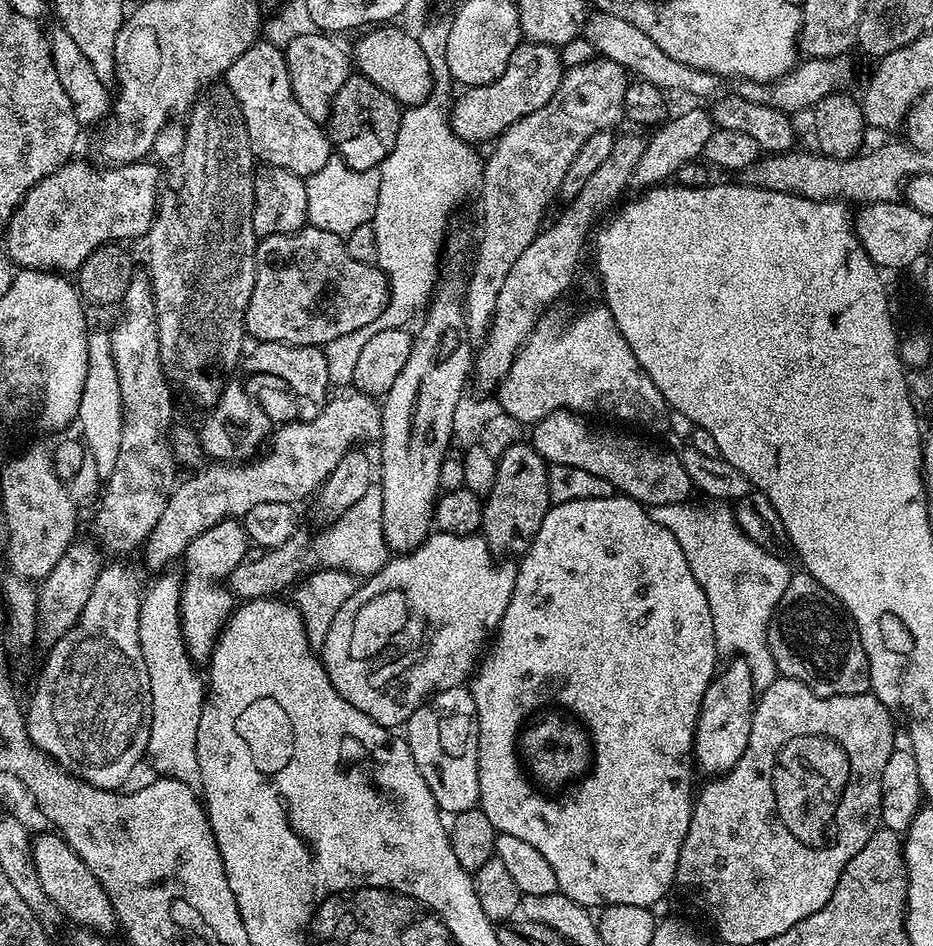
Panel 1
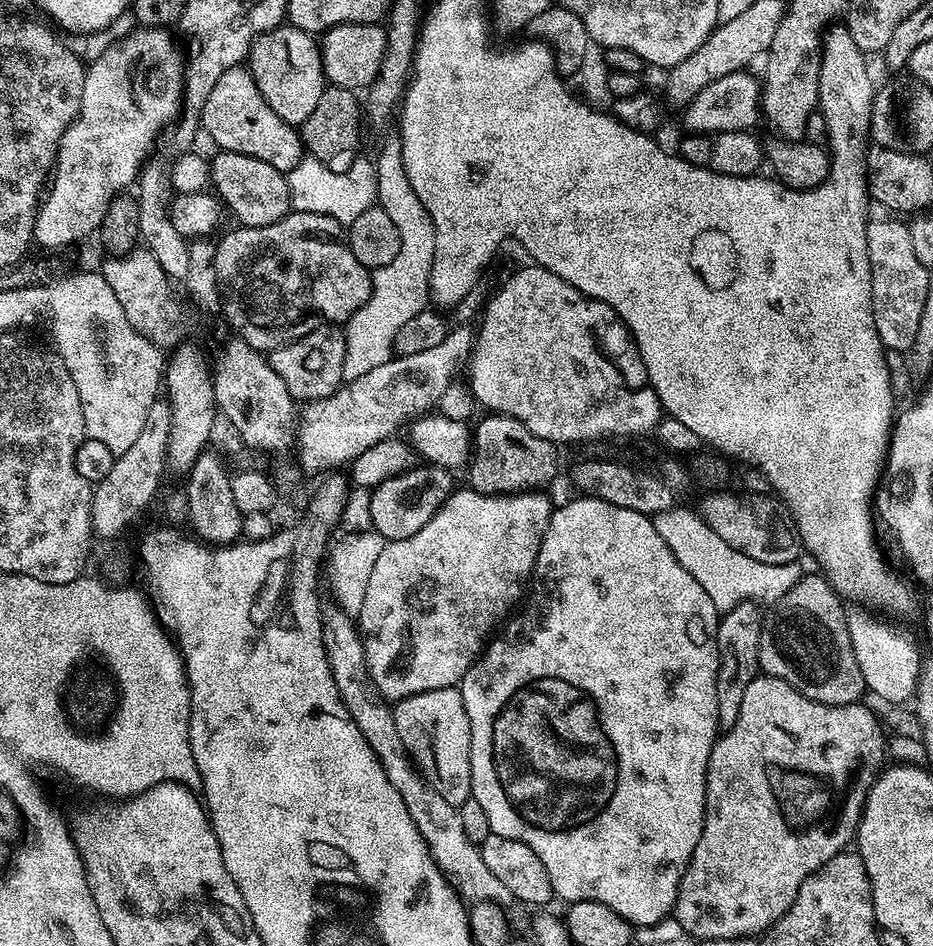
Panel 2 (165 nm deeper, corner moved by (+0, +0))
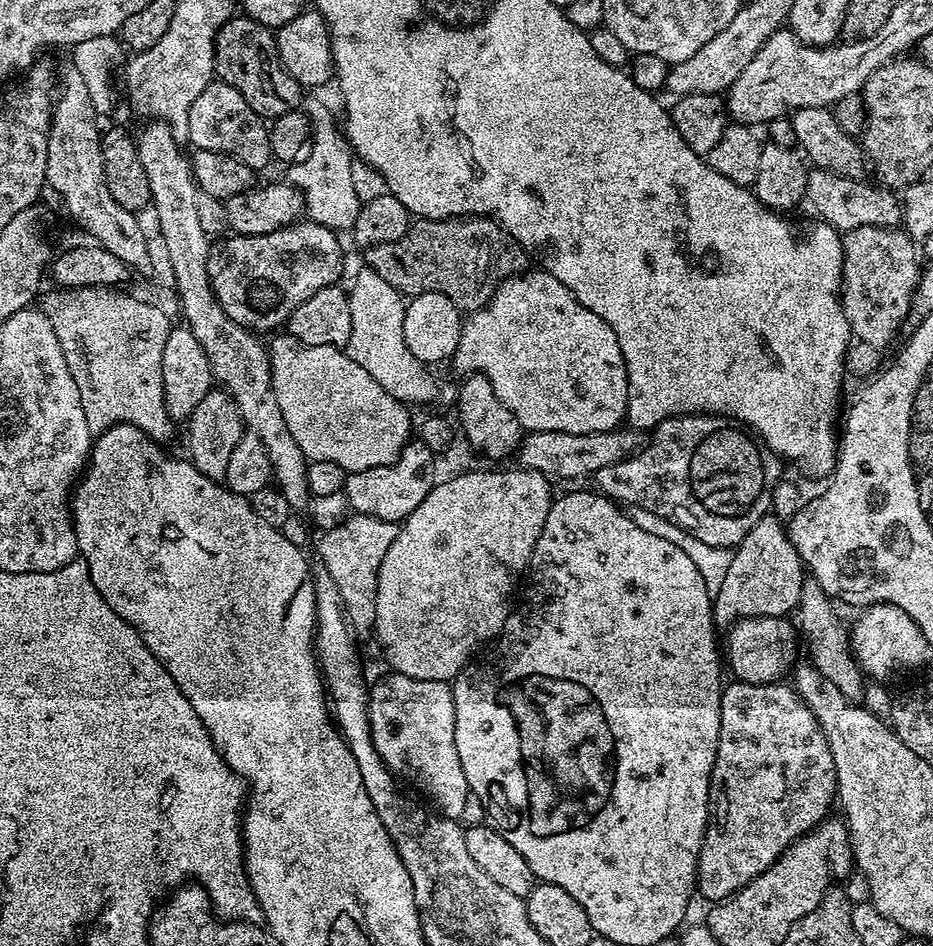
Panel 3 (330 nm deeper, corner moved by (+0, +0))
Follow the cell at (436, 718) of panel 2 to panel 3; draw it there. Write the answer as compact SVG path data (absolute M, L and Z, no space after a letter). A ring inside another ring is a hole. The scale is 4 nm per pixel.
M400 672L387 675L377 684L375 681L368 693L370 732L380 761L393 776L421 788L437 804L439 815L459 821L470 793L466 774L462 774L462 762L458 762L458 746L454 746L456 719L451 683L419 680Z

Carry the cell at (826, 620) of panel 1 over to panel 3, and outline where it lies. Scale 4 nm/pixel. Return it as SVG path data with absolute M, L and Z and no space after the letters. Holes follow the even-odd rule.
M755 616L733 624L726 632L728 641L722 644L727 671L729 668L741 684L775 684L783 681L784 675L788 671L789 675L797 663L796 628L790 621L783 616Z

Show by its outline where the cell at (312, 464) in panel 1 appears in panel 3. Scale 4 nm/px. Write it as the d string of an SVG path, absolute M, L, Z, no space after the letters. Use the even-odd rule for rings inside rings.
M529 270L522 276L512 276L508 280L502 281L498 290L492 295L492 300L485 308L479 308L476 312L471 313L463 321L461 326L461 338L458 339L457 350L451 356L451 363L456 363L456 368L460 374L475 374L484 376L494 386L494 394L518 418L521 429L528 432L541 432L542 430L562 430L566 434L594 434L595 432L610 432L613 428L621 427L628 411L628 375L626 374L626 362L622 358L622 350L618 346L618 338L614 330L598 314L586 310L574 298L558 278L554 278L548 272L543 270Z

